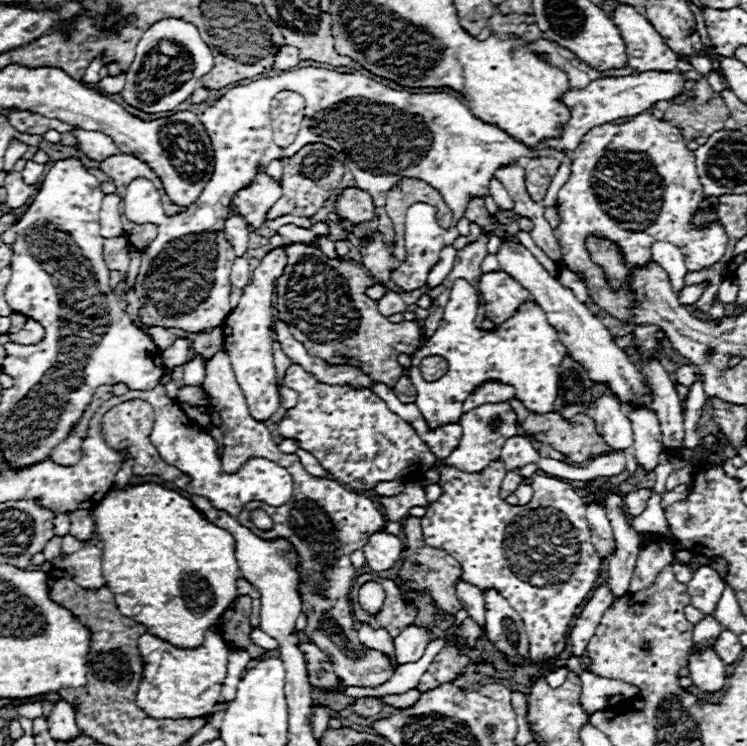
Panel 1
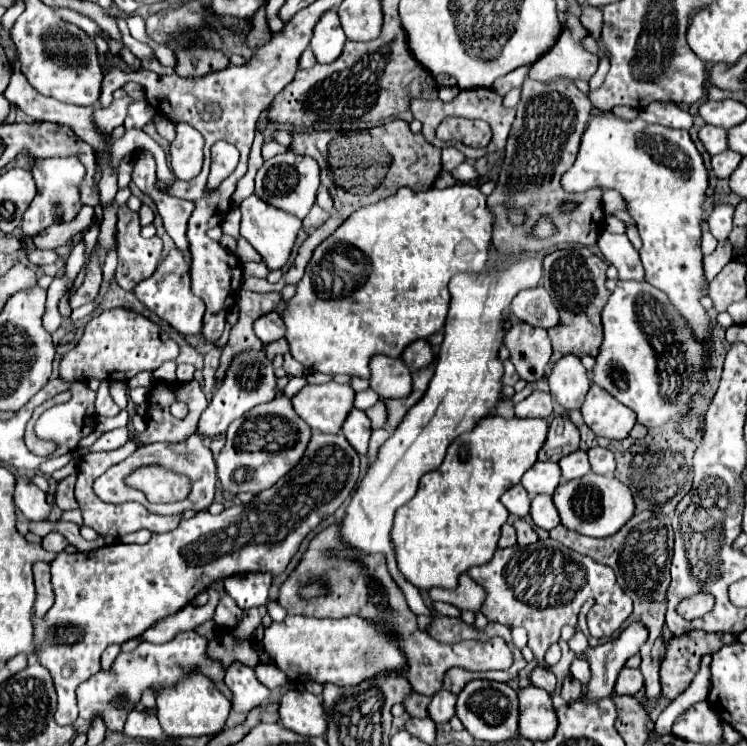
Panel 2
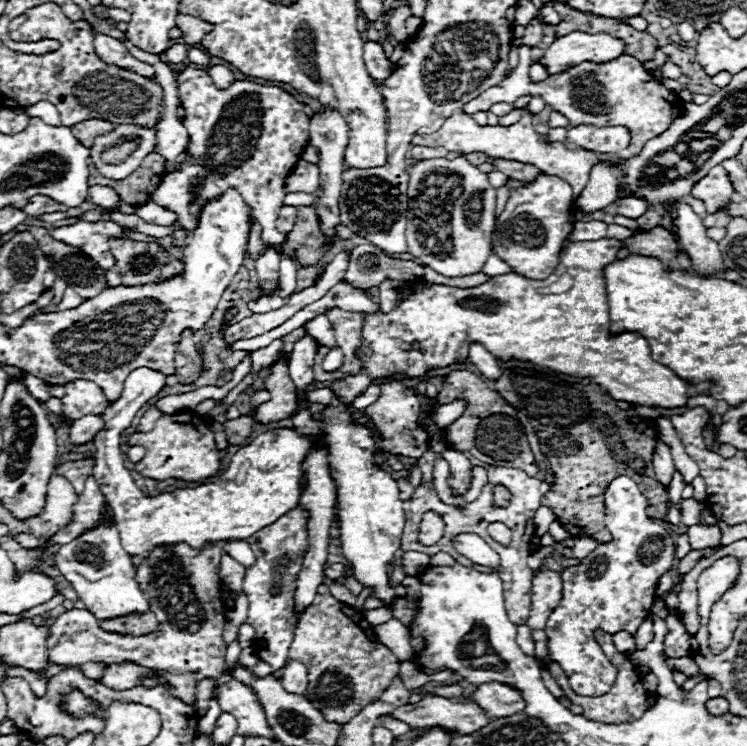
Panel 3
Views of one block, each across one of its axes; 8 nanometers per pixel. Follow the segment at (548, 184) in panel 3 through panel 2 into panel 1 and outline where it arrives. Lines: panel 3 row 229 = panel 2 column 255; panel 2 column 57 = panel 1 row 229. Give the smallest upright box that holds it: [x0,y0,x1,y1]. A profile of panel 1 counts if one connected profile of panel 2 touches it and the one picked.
[554,114,728,324]

